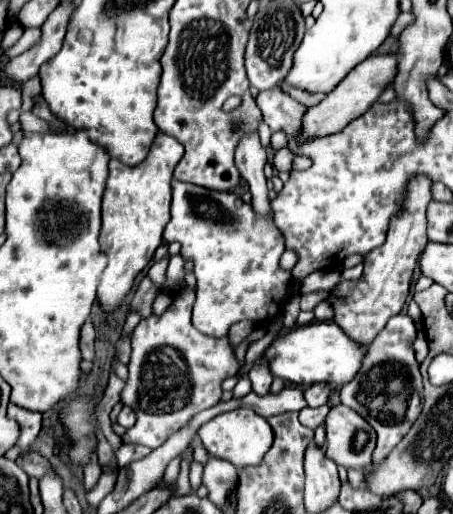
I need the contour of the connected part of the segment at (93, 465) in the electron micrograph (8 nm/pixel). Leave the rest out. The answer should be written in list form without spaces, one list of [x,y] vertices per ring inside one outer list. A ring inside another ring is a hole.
[[[96,452],[91,456],[89,463],[83,468],[83,485],[86,491],[91,491],[96,485],[101,474]]]

